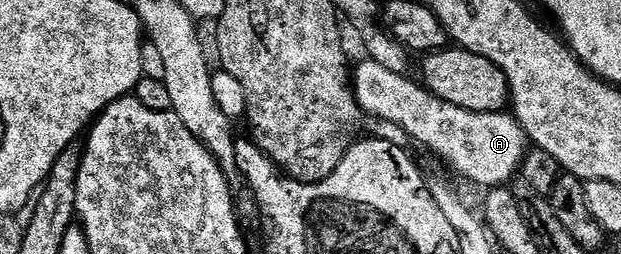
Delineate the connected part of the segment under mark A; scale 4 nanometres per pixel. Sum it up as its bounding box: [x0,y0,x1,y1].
[351,58,530,189]

